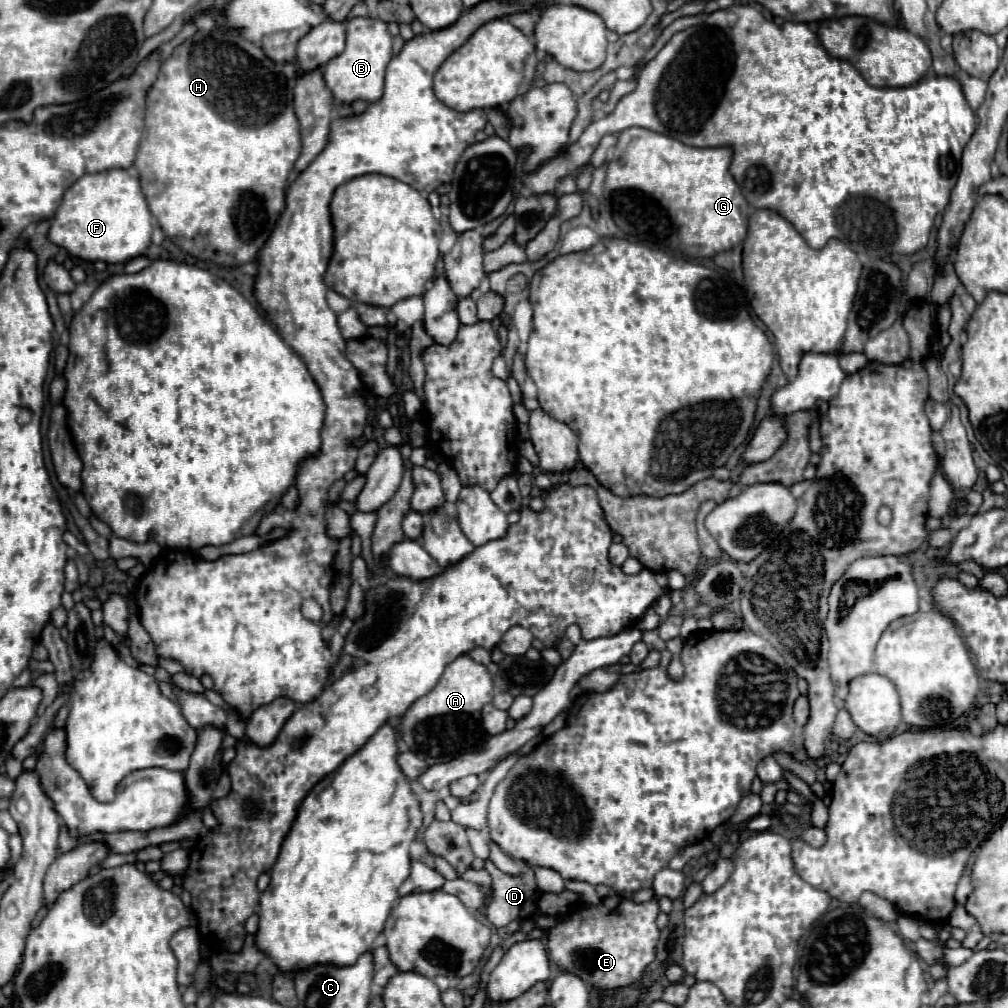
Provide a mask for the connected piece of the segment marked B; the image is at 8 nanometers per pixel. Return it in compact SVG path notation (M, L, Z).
M354 17L346 21L346 49L322 67L324 81L336 105L352 105L354 101L376 103L384 91L384 71L392 59L392 35L380 19Z

